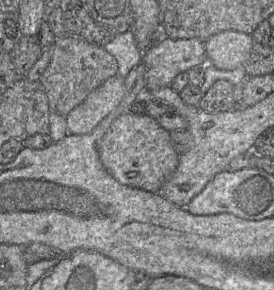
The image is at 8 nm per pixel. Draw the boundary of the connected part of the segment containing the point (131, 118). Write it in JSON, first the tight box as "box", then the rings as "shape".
{"box":[99,112,180,193],"shape":[[[125,112],[104,134],[99,157],[104,168],[121,184],[159,193],[177,168],[180,154],[172,145],[169,131],[144,112]]]}

